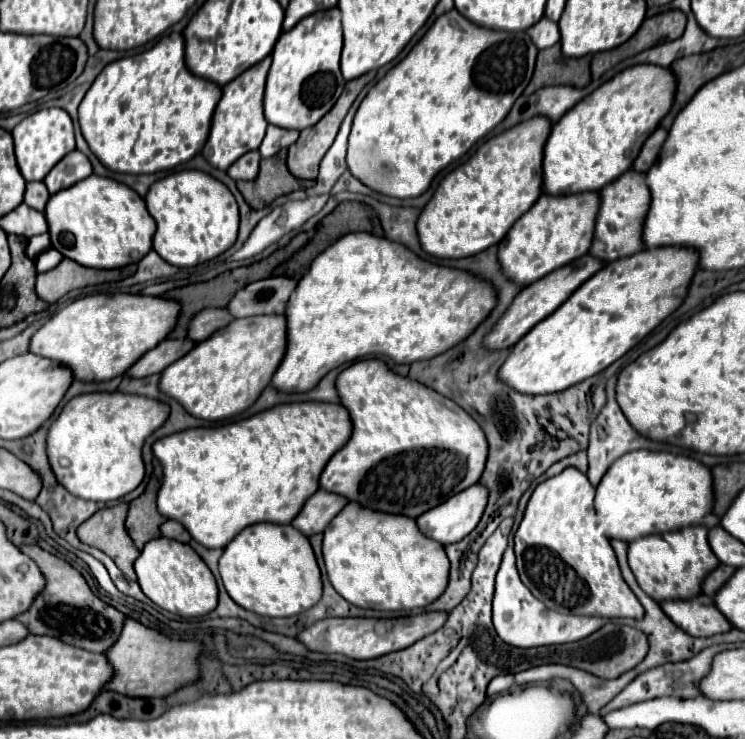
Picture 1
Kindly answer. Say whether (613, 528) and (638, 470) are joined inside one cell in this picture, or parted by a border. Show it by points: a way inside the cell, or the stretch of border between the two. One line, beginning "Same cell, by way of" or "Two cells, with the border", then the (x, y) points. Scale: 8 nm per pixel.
Same cell, by way of (627, 489), (633, 480)

